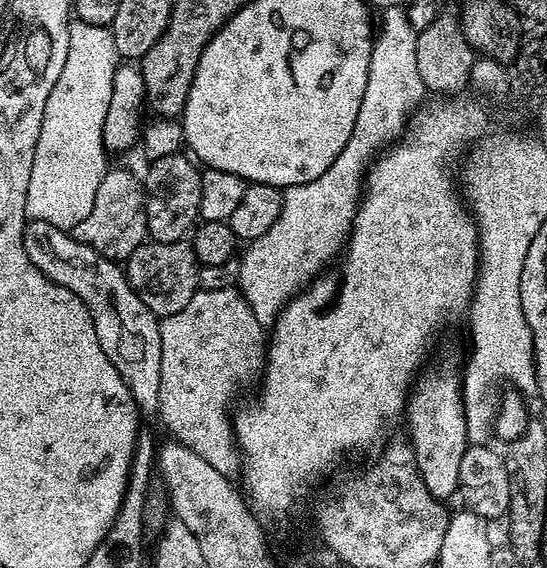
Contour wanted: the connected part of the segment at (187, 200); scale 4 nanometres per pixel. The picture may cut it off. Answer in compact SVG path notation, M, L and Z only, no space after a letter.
M185 153L151 161L144 175L144 193L149 237L160 243L183 239L199 219L201 171Z

